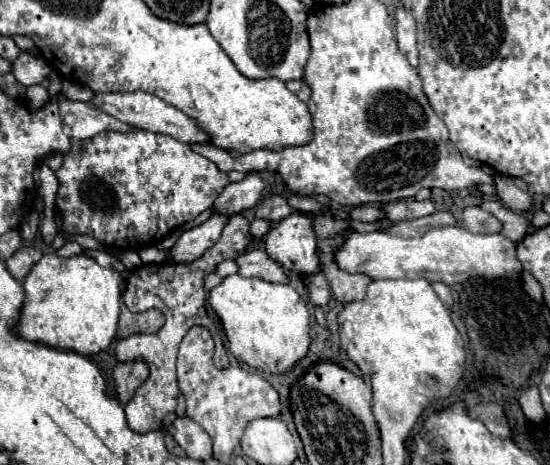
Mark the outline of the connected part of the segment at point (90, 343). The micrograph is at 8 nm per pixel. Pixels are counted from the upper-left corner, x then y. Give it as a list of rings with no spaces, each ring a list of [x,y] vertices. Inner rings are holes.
[[[44,254],[24,280],[26,300],[16,330],[26,340],[84,356],[106,350],[118,330],[122,286],[124,276],[114,268],[100,266],[94,258],[78,254],[62,260]]]

